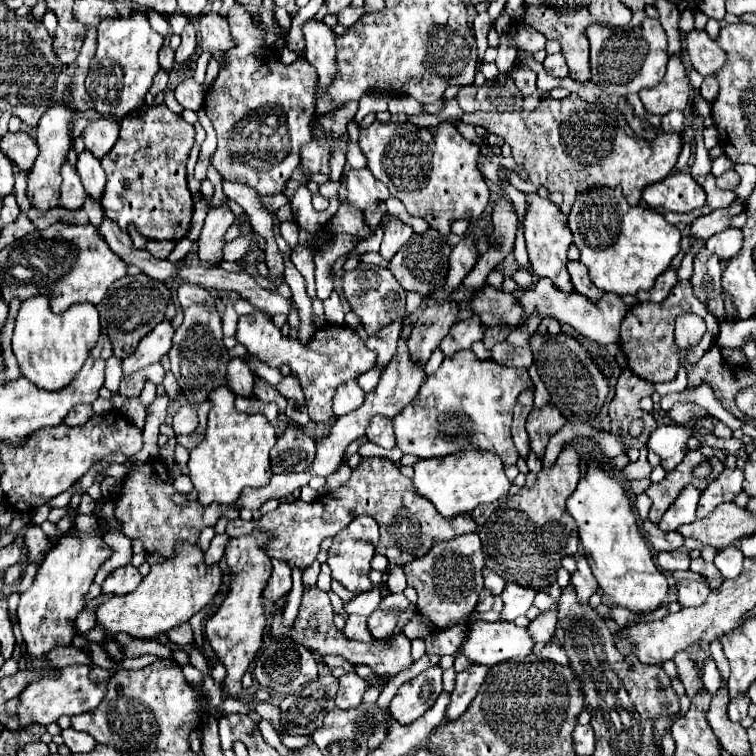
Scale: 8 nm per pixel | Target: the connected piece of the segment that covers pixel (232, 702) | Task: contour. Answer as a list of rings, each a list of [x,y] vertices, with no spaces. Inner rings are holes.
[[[226,698],[223,701],[223,711],[225,715],[228,714],[245,714],[249,713],[249,709],[243,702],[233,698]]]

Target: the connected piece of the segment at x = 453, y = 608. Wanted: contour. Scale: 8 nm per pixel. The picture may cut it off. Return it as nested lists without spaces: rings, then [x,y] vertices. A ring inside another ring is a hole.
[[[473,532],[447,542],[437,542],[433,550],[429,550],[423,558],[415,558],[413,562],[405,564],[403,572],[407,578],[407,586],[413,586],[419,594],[419,614],[429,618],[437,630],[445,630],[455,626],[461,618],[469,616],[475,610],[475,604],[483,590],[483,566],[485,558],[481,550],[481,540]]]

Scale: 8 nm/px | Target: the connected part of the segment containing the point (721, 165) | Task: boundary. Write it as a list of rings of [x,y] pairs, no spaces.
[[[722,154],[716,160],[713,161],[711,172],[715,177],[720,176],[723,172],[732,169],[734,167],[733,162]]]

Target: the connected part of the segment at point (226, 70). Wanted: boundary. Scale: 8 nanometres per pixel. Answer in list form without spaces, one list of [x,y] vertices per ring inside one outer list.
[[[235,4],[227,16],[227,22],[231,26],[231,34],[237,42],[229,54],[225,54],[225,64],[213,82],[213,86],[205,94],[205,112],[217,132],[217,150],[209,158],[211,166],[217,168],[217,172],[231,182],[241,182],[249,188],[253,188],[259,194],[275,194],[281,192],[287,184],[289,176],[301,162],[301,146],[311,140],[309,134],[309,118],[313,114],[315,106],[315,84],[317,84],[317,72],[305,58],[297,58],[293,64],[285,66],[279,62],[277,54],[273,50],[265,50],[265,30],[253,26],[251,16],[245,12],[243,4]]]

